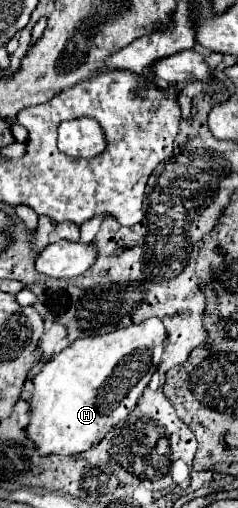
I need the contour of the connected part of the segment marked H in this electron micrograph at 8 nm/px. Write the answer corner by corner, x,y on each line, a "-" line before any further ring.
149,318
147,322
119,328
109,334
85,336
81,340
75,340
71,346
67,346
59,354
55,354
43,366
43,370
33,378
35,390
29,400
31,422
27,426
27,432
29,432
29,438
35,442
39,454
67,456
67,454
79,454
97,446
97,442
103,440
103,436
135,408
139,396
143,394
151,376
159,368
165,338
167,338
167,332
163,322
159,318

